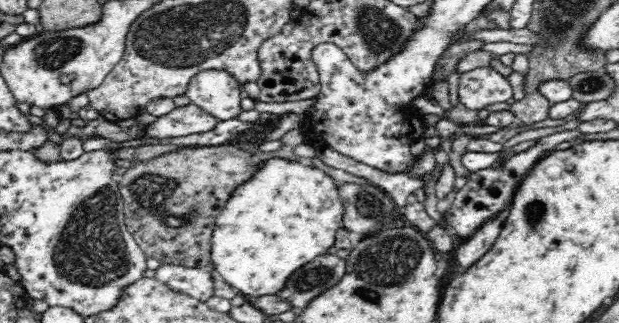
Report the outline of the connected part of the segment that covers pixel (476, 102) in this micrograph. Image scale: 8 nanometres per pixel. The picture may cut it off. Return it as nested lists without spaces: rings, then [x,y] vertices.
[[[493,67],[474,68],[463,72],[458,86],[459,102],[470,110],[482,110],[489,104],[506,102],[513,97],[507,77]]]

